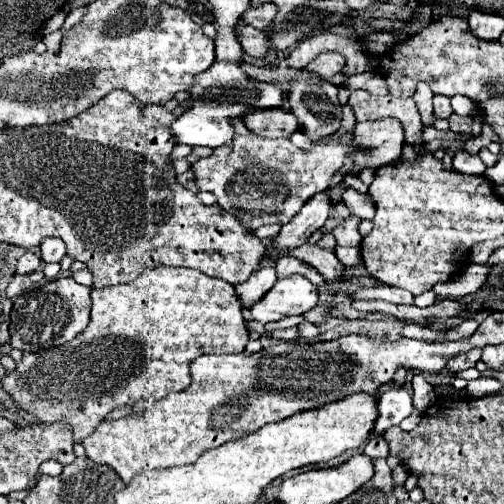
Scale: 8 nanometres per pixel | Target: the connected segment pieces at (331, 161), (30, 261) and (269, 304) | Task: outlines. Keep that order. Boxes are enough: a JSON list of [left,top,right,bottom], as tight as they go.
[[190,133,350,229],[16,251,42,275],[248,275,318,323]]

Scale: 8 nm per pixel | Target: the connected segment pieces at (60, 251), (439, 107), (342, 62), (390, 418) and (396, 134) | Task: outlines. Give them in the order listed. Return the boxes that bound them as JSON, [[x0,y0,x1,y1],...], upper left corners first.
[[40,237,66,263],[434,95,452,119],[306,53,346,79],[372,389,412,437],[354,117,404,169]]

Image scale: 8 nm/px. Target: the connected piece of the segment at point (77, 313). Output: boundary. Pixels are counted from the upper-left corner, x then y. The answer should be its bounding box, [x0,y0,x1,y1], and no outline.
[10,277,90,353]

